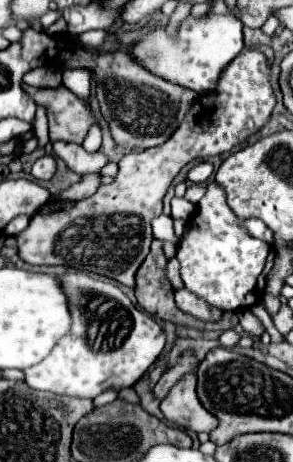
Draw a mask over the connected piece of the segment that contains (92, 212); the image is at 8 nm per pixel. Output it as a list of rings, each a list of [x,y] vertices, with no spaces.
[[[248,49],[246,53],[240,53],[236,59],[232,59],[226,69],[222,71],[216,89],[202,93],[192,103],[186,119],[180,123],[180,127],[172,133],[172,137],[158,147],[140,151],[140,153],[128,153],[118,163],[118,175],[110,185],[100,185],[98,191],[82,201],[62,201],[62,199],[50,199],[46,205],[42,205],[30,219],[30,225],[16,235],[18,241],[18,253],[20,259],[30,265],[62,265],[72,267],[88,273],[98,273],[104,277],[110,277],[126,287],[134,287],[134,275],[140,267],[140,263],[150,253],[152,243],[152,219],[162,213],[162,199],[172,185],[174,177],[182,171],[184,165],[196,159],[210,159],[214,155],[232,151],[240,143],[244,143],[250,135],[258,133],[272,117],[276,105],[276,95],[270,85],[270,63],[266,55],[258,49]]]

